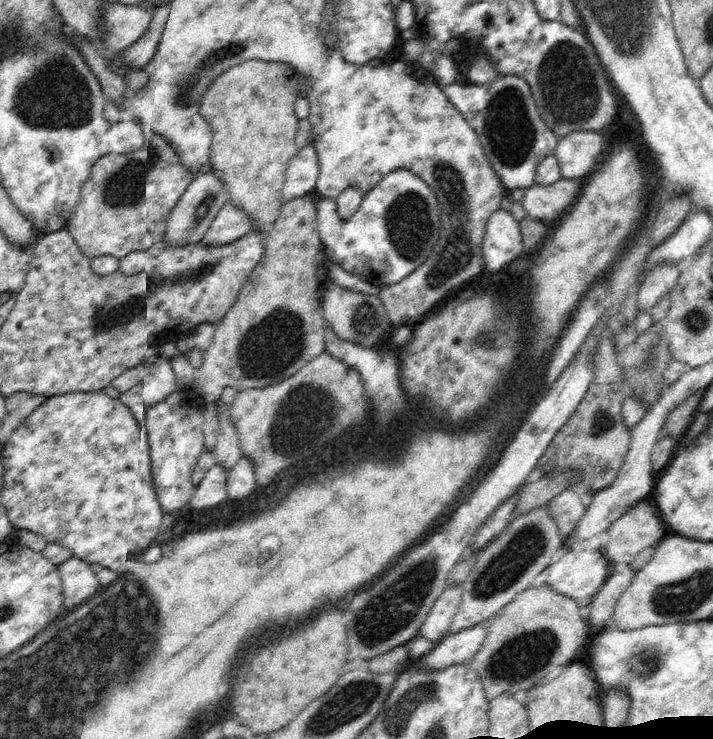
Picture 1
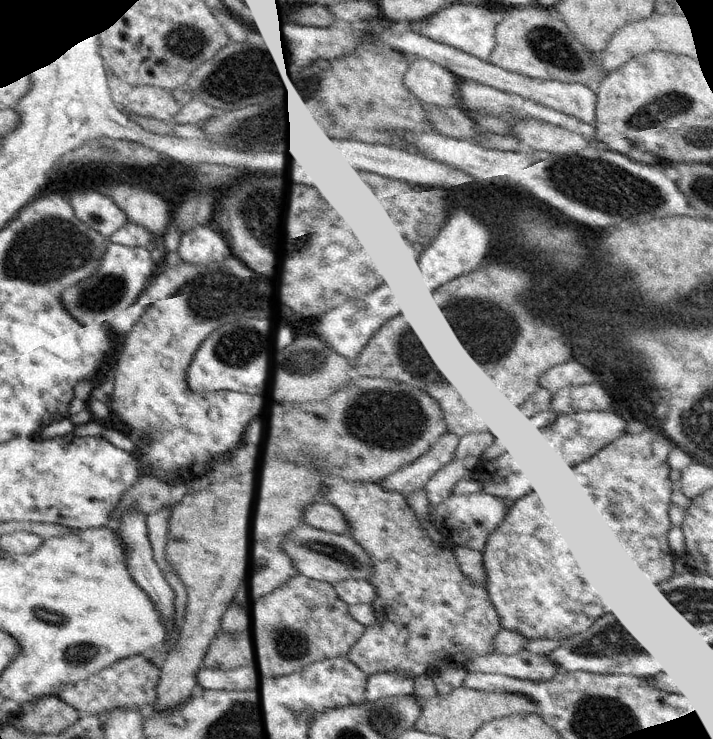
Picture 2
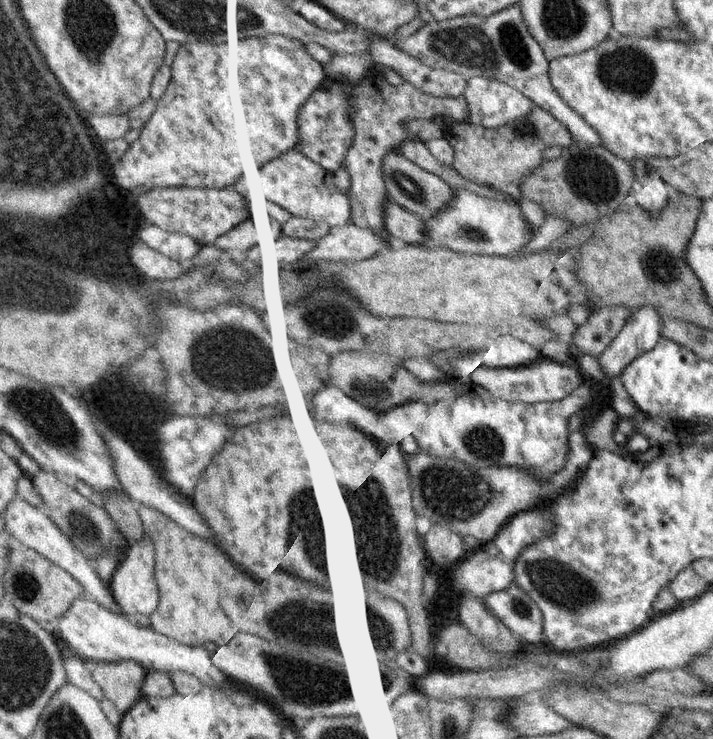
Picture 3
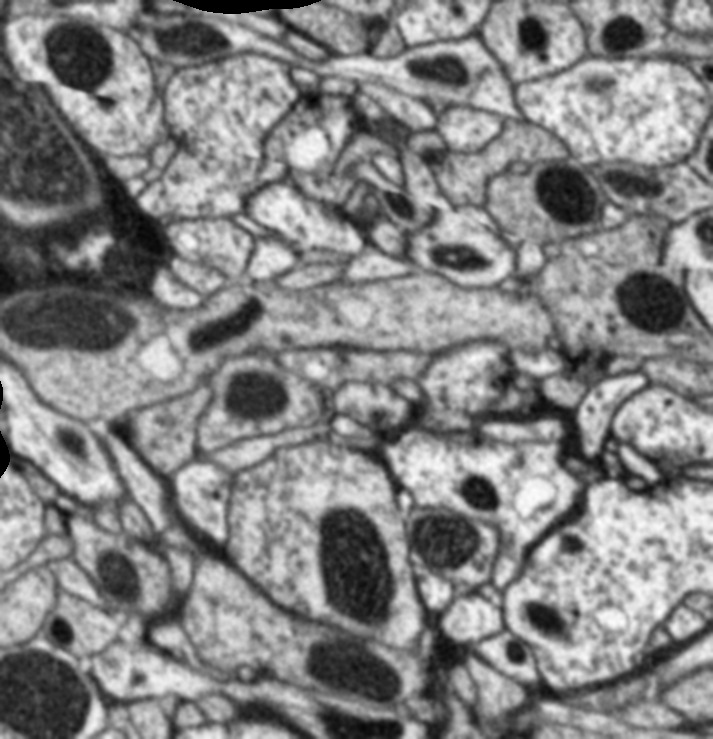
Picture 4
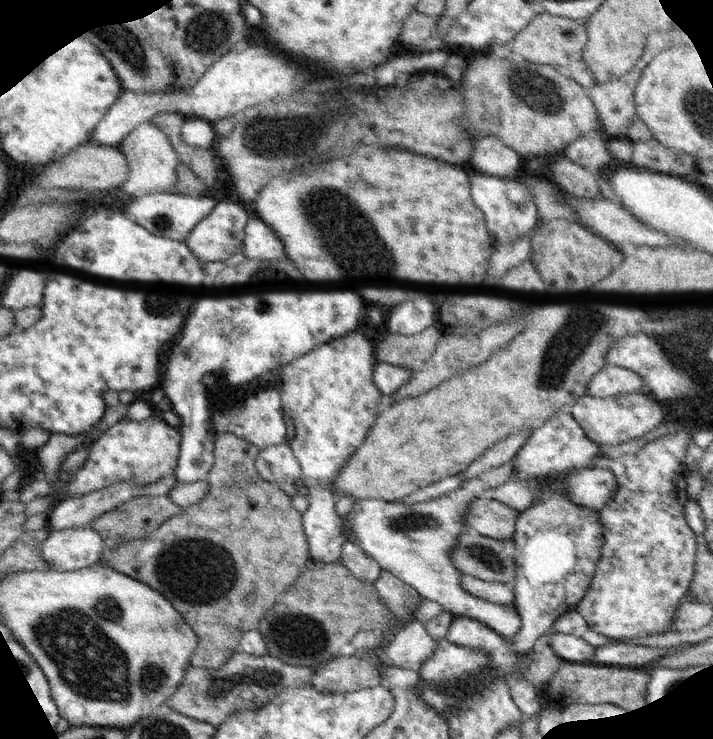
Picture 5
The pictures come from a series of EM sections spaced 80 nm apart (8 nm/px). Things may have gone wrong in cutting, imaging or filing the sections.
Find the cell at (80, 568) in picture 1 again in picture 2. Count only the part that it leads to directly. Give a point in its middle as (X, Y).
(695, 479)

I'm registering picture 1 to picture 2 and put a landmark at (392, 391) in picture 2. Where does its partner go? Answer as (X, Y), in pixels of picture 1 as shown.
(288, 366)

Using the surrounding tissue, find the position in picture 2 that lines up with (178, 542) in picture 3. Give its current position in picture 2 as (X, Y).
(423, 147)

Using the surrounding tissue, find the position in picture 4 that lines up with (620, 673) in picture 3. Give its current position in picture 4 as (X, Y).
(623, 711)

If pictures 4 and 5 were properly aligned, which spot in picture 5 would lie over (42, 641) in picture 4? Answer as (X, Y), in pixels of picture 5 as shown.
(583, 10)

